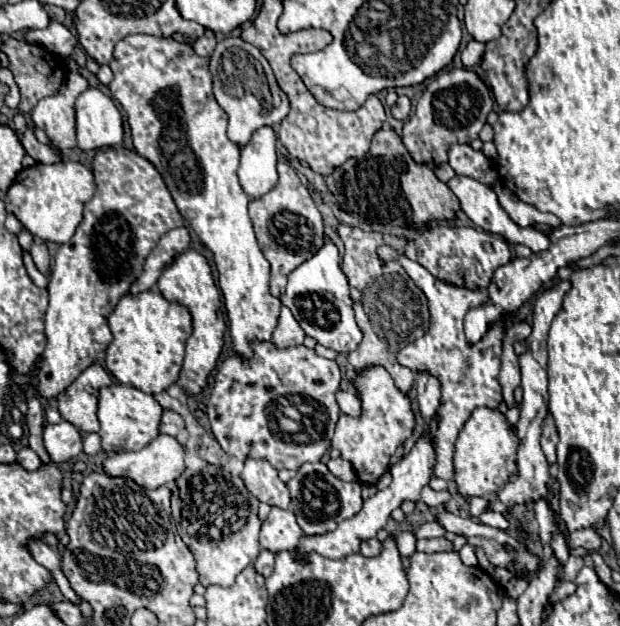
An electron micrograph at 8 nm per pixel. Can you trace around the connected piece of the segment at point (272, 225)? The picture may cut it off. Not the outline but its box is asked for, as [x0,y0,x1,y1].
[250,163,324,297]

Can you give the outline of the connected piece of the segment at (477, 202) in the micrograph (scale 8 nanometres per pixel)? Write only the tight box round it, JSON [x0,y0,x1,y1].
[448,175,548,253]

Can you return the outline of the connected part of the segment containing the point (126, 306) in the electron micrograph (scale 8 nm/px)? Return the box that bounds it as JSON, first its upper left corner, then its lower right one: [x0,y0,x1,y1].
[106,291,192,395]

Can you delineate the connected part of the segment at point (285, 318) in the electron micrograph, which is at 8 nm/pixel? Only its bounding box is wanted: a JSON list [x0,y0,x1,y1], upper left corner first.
[272,307,306,347]

